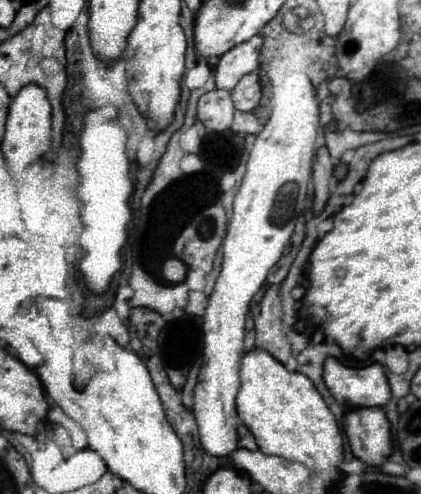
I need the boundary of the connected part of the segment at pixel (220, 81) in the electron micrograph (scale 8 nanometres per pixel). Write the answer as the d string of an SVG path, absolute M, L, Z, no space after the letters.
M254 36L248 42L242 42L228 50L216 66L216 88L234 90L238 80L246 74L258 70L258 56L262 50L262 36Z

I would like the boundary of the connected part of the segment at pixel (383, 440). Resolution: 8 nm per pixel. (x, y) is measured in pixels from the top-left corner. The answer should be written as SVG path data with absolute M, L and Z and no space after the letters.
M356 408L346 414L344 430L356 458L368 466L382 466L390 456L390 422L382 408Z

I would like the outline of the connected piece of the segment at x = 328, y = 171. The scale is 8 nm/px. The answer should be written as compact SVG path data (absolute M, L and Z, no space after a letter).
M320 146L316 150L316 160L314 160L314 212L320 212L326 206L326 200L330 196L330 178L334 170L334 160L328 154L326 146Z

